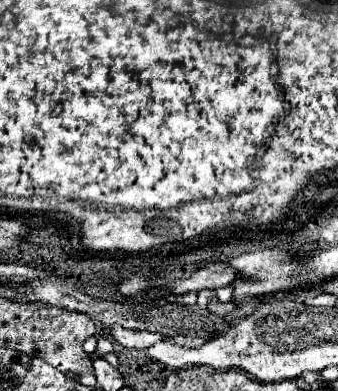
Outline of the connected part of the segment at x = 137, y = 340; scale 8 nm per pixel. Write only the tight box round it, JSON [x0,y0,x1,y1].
[109,325,161,349]

